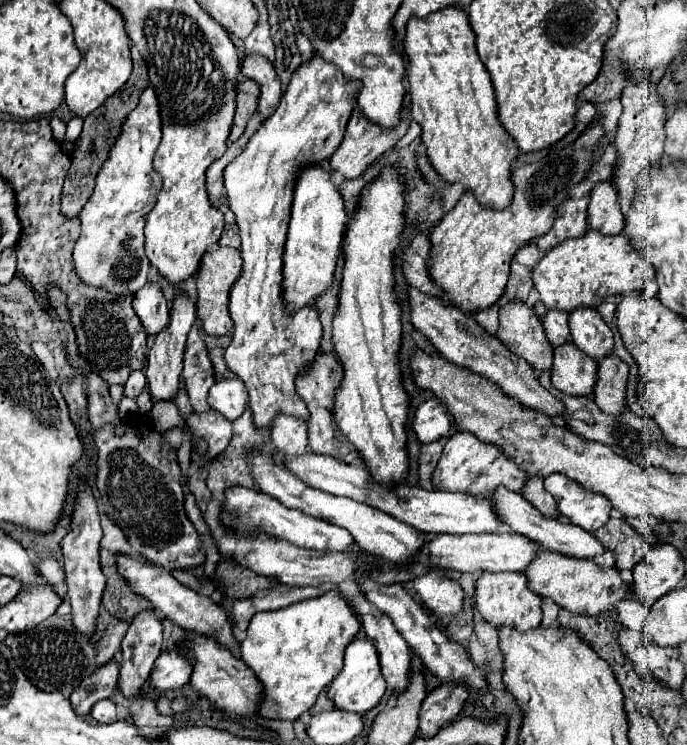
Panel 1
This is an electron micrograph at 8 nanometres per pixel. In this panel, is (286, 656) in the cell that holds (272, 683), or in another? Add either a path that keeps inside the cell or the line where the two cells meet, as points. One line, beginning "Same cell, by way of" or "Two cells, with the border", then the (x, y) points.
Same cell, by way of (272, 670)

